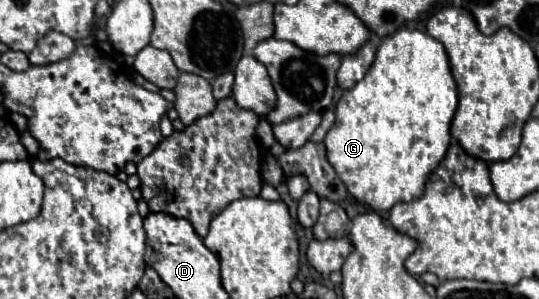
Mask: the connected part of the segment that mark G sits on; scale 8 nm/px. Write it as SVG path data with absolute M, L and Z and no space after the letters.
M400 29L394 35L382 39L376 59L364 79L352 89L344 91L336 103L336 121L324 139L328 161L344 181L348 193L372 211L388 211L396 203L414 201L424 195L424 187L432 171L446 155L456 107L458 89L444 45L418 29Z

